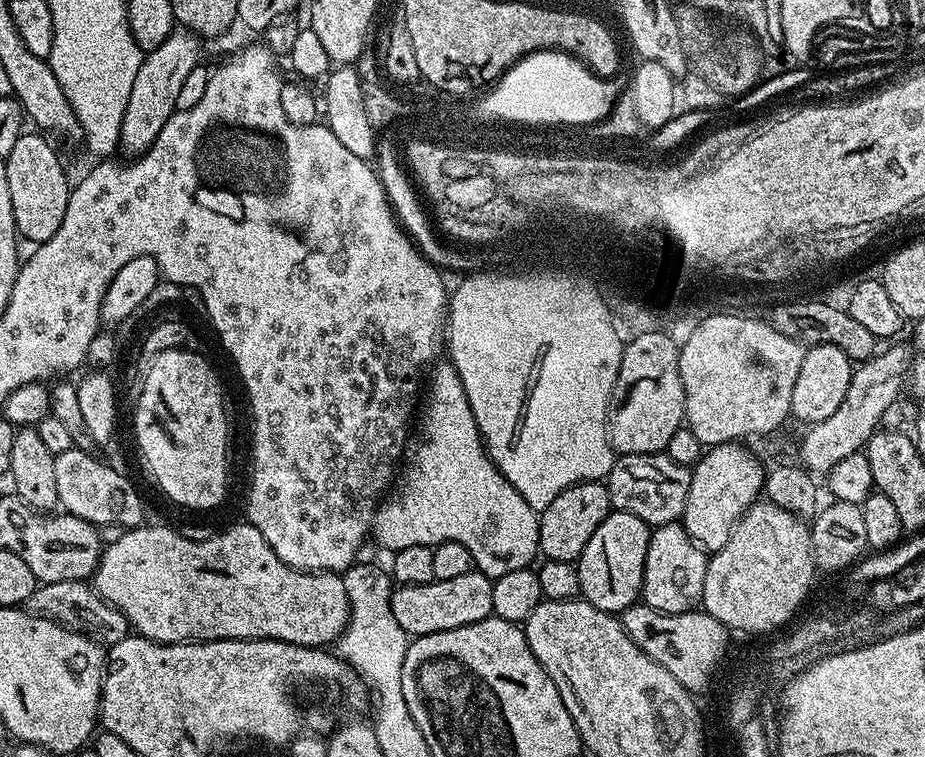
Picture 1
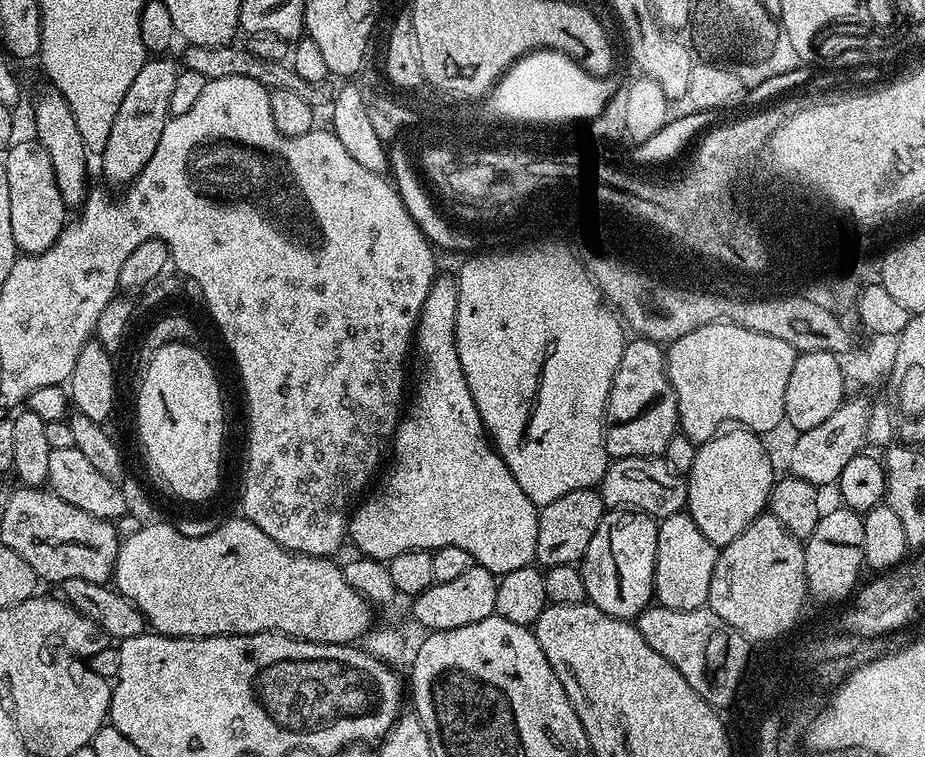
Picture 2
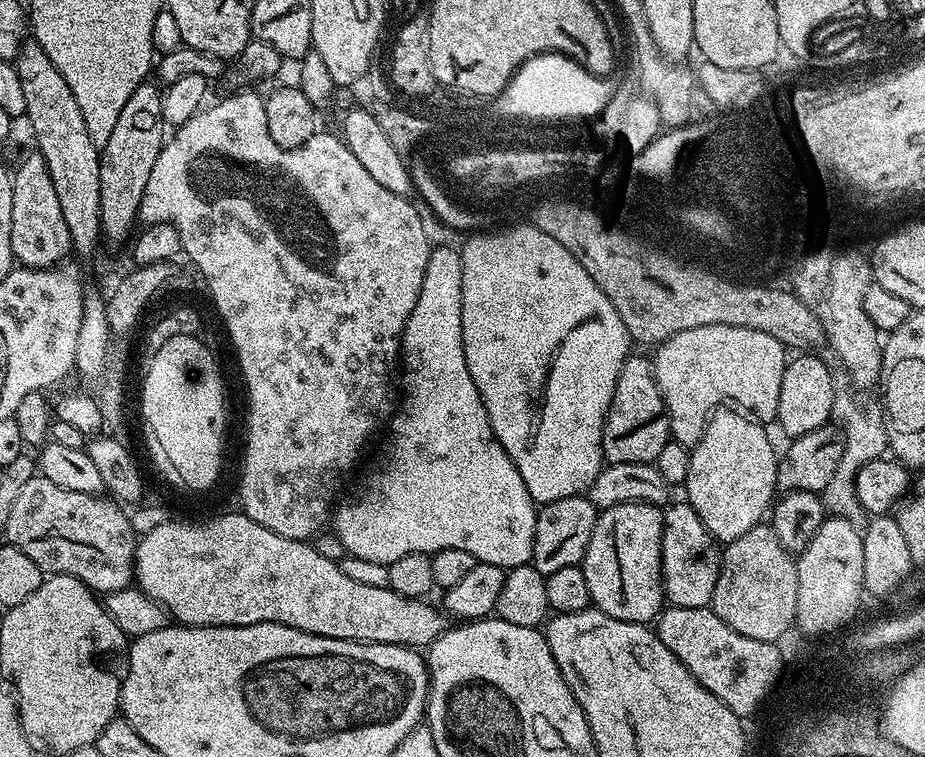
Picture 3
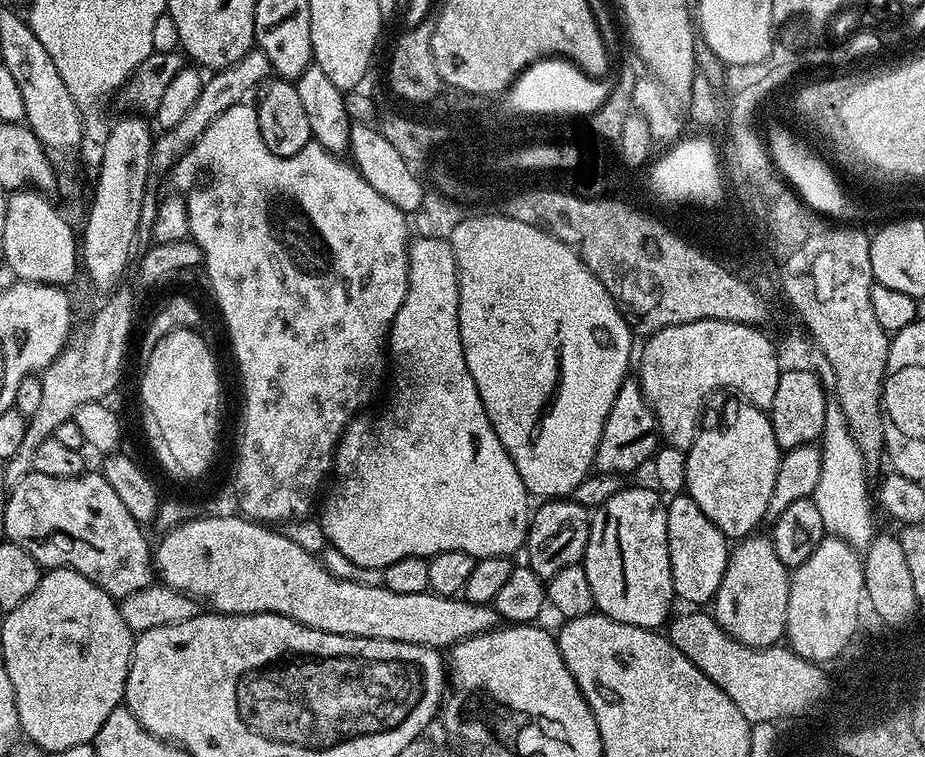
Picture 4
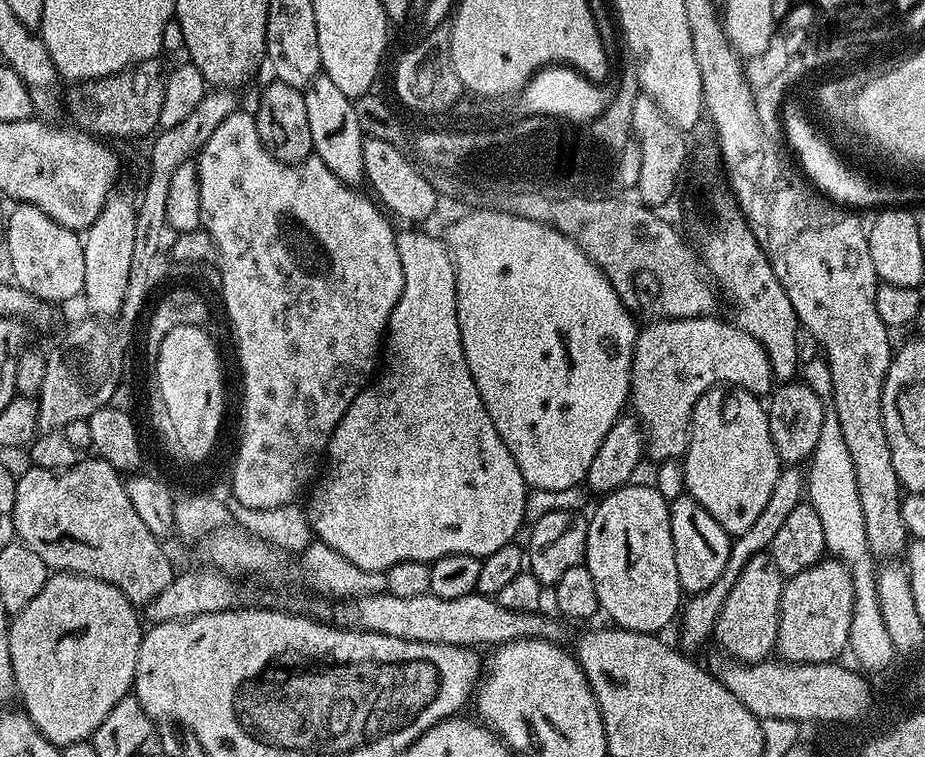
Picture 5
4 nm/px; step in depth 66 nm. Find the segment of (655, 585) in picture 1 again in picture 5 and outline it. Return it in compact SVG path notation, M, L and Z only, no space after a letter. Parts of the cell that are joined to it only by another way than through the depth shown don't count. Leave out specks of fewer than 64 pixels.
M685 494L671 501L668 513L674 538L674 566L678 566L681 593L695 594L708 590L710 586L714 586L714 582L718 582L722 570L726 570L733 537L722 530L722 526L714 522L712 515L690 495Z

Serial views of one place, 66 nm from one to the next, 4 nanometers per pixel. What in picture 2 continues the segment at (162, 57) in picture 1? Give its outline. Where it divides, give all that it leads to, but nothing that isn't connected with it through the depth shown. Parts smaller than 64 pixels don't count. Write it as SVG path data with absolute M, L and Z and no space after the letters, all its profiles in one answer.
M168 58L145 59L130 90L126 90L126 98L122 98L122 106L118 106L110 138L106 138L106 150L98 156L100 168L109 180L109 185L131 184L138 178L138 174L142 174L146 162L150 162L150 157L154 155L154 150L158 150L158 138L162 138L162 130L166 130L170 119L170 94L174 90L176 76L182 70L177 61L176 65L174 61L164 59Z

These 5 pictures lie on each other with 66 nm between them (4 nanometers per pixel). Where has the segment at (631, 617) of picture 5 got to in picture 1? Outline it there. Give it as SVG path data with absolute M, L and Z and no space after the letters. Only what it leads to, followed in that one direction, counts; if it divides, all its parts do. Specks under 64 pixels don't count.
M613 510L590 534L590 542L582 550L576 564L580 596L598 610L619 614L641 599L642 574L646 566L646 546L650 542L650 526L629 512Z

